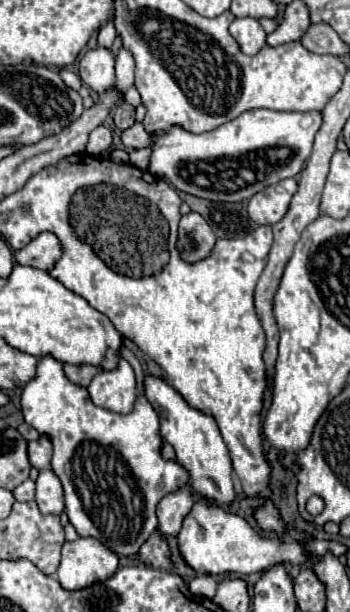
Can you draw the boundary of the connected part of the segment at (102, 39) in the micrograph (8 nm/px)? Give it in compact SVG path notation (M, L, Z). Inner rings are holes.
M111 17L103 27L101 27L101 31L99 31L99 37L97 37L97 41L99 41L99 45L101 47L107 47L107 49L111 49L111 45L113 45L113 41L115 41L115 35L117 35L117 31L115 31L115 23L113 23L115 19Z

